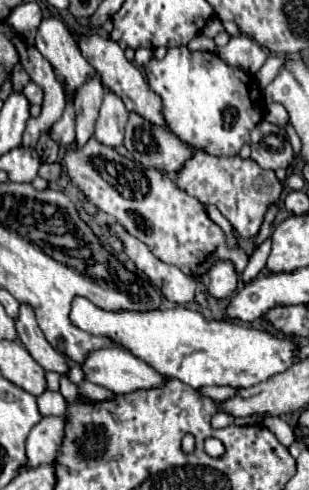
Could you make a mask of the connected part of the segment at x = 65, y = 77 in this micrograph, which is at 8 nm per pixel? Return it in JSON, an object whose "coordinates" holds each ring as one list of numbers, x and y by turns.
{"coordinates":[[50,17,42,21,36,35,36,47,50,61,56,79,64,89,66,101,74,99,84,81,96,75,92,65,82,57,68,27,58,19]]}

